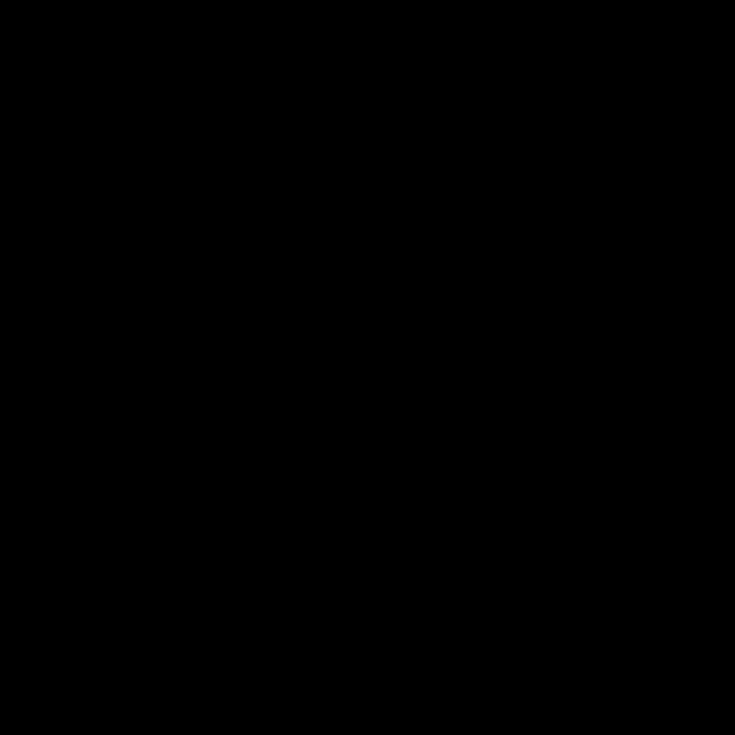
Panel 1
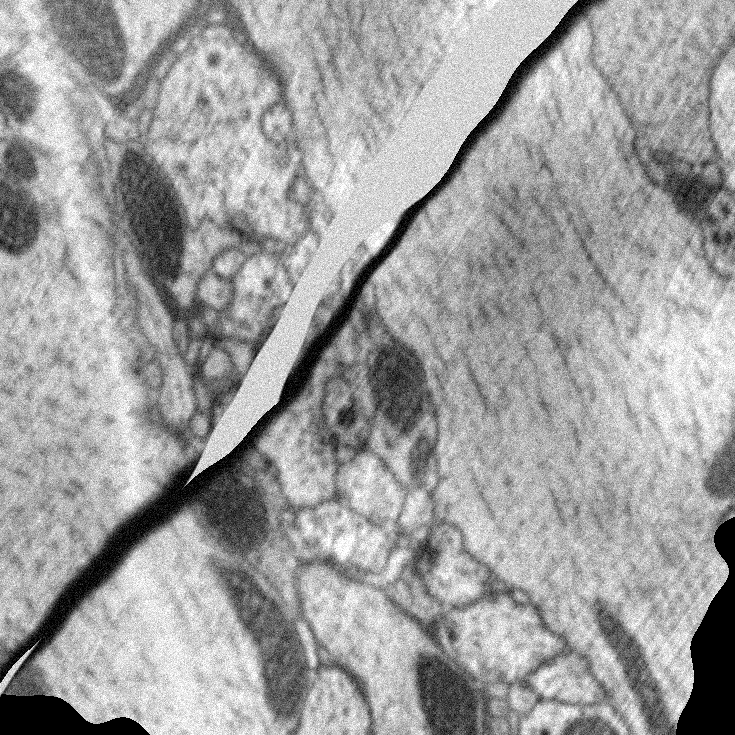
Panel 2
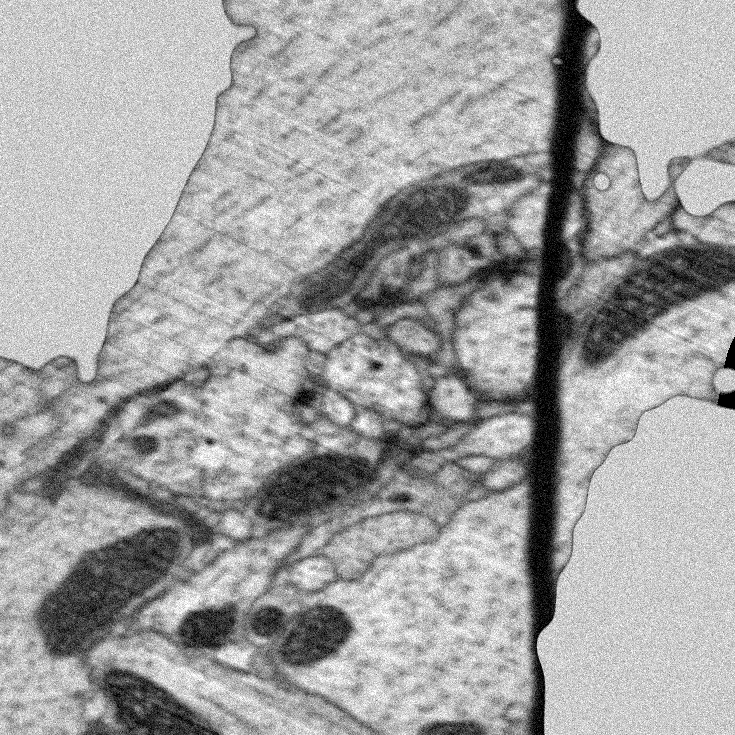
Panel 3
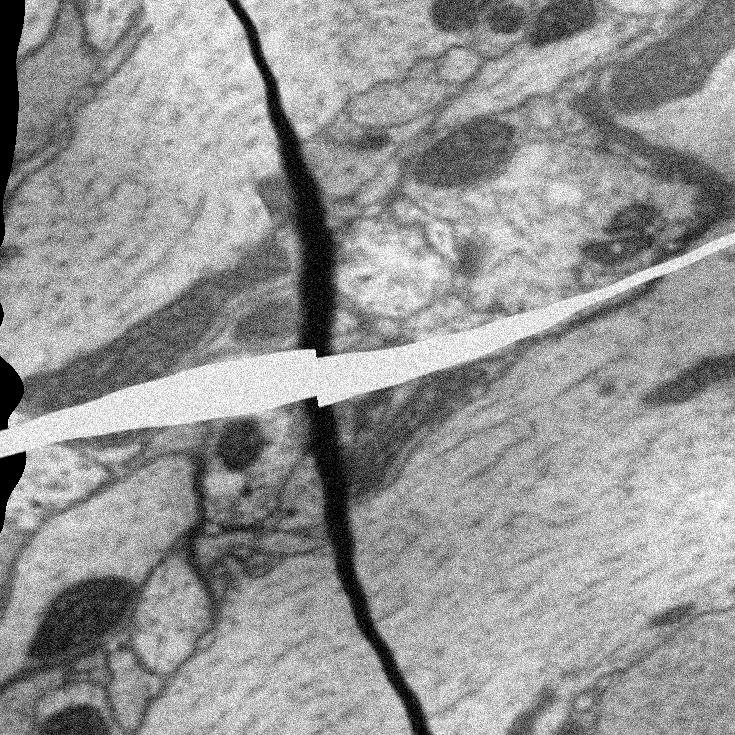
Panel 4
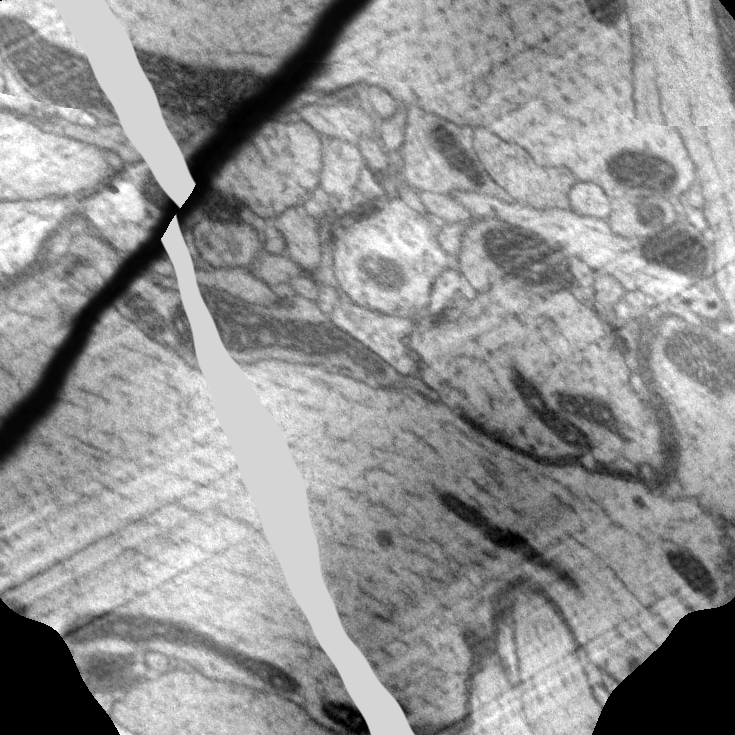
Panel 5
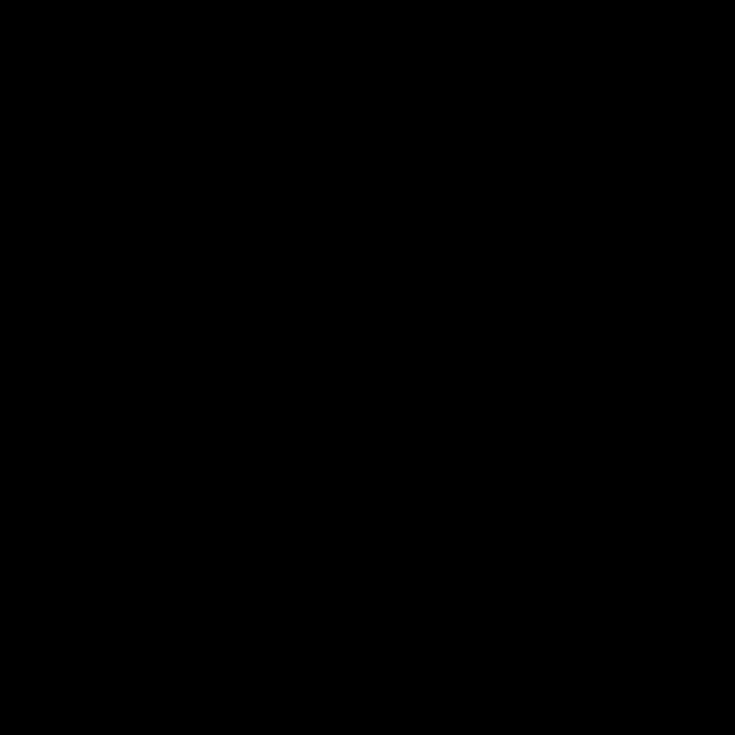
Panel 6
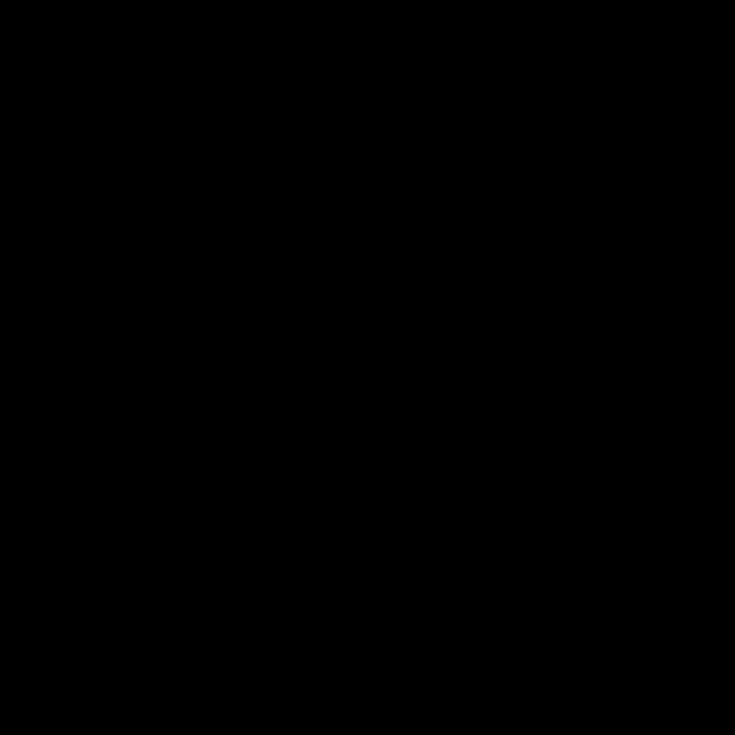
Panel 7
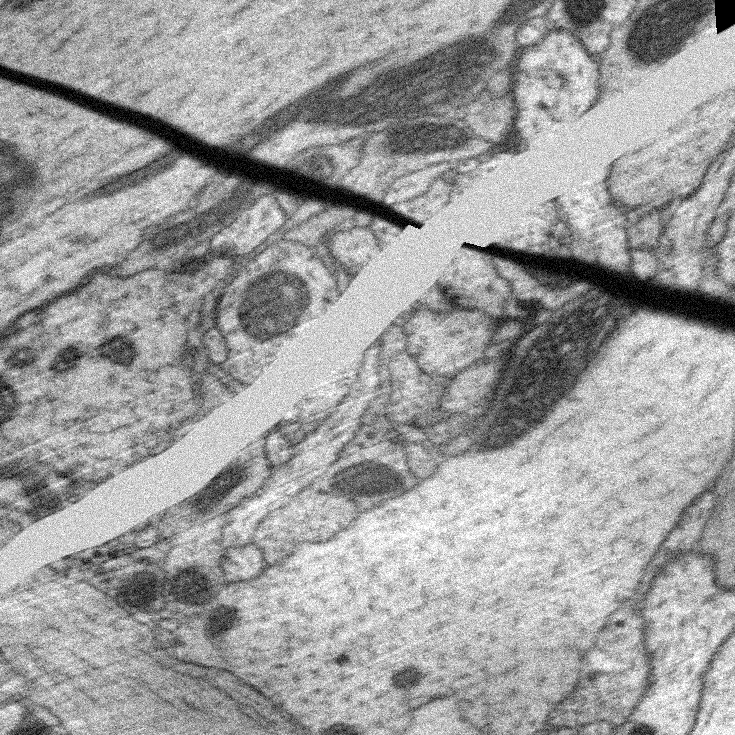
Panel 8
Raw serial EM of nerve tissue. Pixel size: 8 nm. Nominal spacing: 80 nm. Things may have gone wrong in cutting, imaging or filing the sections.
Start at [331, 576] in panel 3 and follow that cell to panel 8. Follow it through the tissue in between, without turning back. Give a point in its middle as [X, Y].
[240, 564]

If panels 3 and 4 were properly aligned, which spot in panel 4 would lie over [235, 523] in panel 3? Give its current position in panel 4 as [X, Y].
[534, 118]

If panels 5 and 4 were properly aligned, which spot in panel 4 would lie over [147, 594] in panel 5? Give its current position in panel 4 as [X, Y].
[532, 669]

